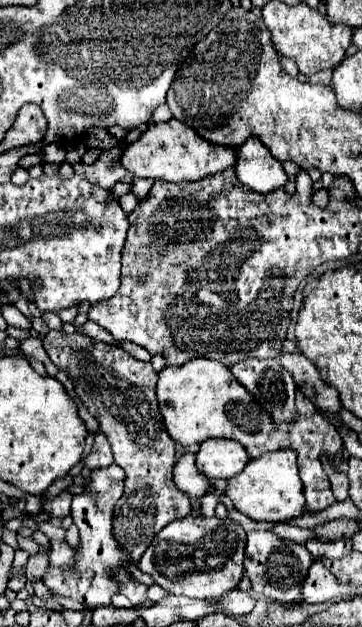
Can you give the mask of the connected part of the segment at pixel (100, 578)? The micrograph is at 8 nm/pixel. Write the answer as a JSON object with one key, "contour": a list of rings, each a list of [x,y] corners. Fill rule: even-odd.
{"contour":[[[117,463],[97,469],[91,473],[91,483],[85,489],[85,493],[73,495],[71,503],[71,517],[73,523],[79,527],[79,545],[75,551],[75,567],[73,569],[59,569],[49,567],[49,571],[43,575],[43,583],[47,587],[55,587],[57,595],[63,597],[91,597],[93,593],[103,593],[99,587],[109,587],[109,593],[119,591],[119,581],[113,579],[115,571],[125,567],[127,555],[117,547],[117,541],[113,539],[113,507],[117,499],[123,495],[123,471]]]}

